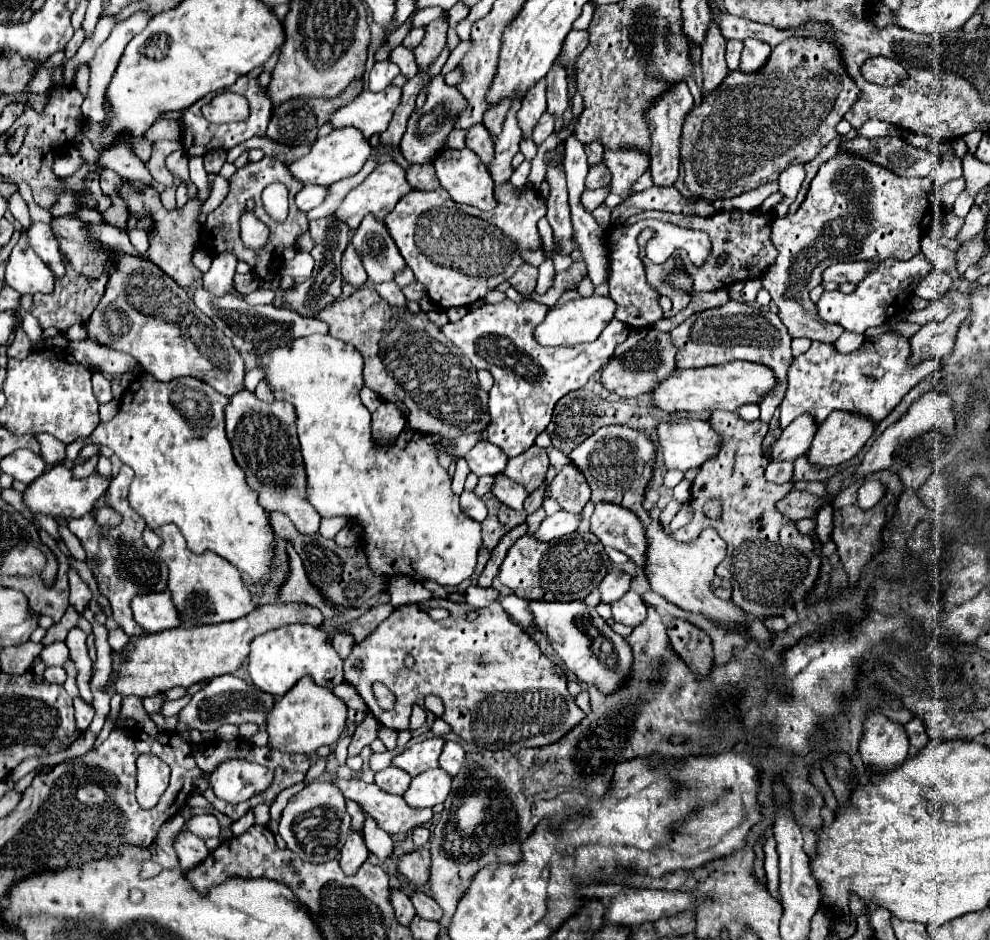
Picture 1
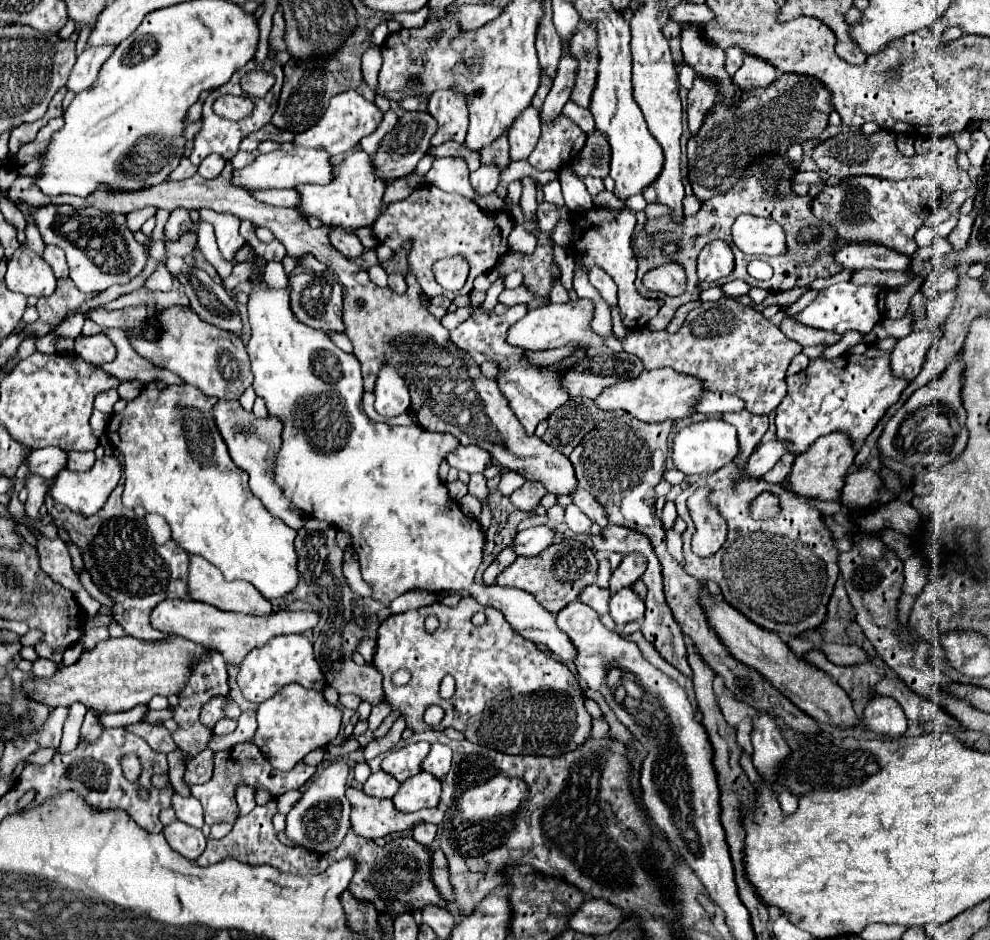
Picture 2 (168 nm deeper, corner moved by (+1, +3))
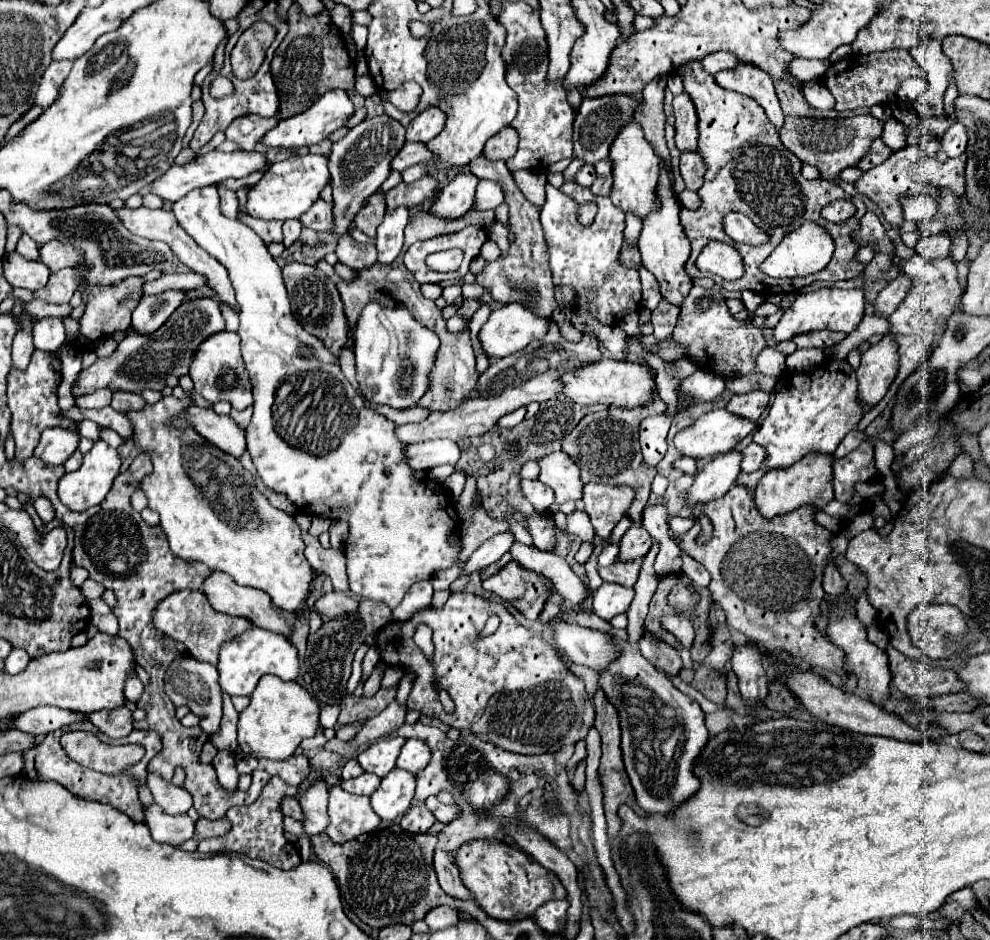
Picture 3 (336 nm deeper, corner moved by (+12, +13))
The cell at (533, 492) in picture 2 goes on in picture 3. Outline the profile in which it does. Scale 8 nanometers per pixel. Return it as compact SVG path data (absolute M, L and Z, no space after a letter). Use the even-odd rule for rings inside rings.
M522 480L522 492L524 496L532 502L536 510L548 510L554 502L554 492L552 488L544 486L542 482L532 482L532 480Z

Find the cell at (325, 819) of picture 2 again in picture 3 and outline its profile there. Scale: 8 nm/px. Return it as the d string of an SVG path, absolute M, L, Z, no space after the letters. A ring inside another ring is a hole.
M324 778L316 780L314 786L310 786L302 800L300 800L300 806L302 806L302 812L306 816L306 822L304 822L304 830L308 836L312 834L322 834L326 830L326 796L328 796L328 790L326 790L326 784L324 784Z

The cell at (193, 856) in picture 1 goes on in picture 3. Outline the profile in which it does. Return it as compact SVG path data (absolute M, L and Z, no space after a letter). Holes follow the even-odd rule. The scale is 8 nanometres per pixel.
M158 804L144 806L142 812L144 812L144 822L146 822L154 842L166 842L166 844L180 846L182 842L186 842L194 836L196 822L188 814L170 816L170 814L162 812L162 808Z

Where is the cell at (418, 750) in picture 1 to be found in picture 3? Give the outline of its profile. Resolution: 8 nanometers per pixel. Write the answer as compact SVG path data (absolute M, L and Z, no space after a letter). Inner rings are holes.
M388 736L388 738L376 740L364 752L360 752L356 760L358 760L358 764L362 764L362 768L366 772L372 772L372 774L384 778L394 768L398 750L404 746L404 742L406 740L400 736Z

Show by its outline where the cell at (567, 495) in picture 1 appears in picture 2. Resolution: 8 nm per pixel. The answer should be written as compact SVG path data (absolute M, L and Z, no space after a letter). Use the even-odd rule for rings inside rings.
M573 490L569 492L571 496L571 502L585 514L589 516L593 522L597 522L599 526L607 526L607 520L605 520L605 510L601 510L601 504L585 490Z

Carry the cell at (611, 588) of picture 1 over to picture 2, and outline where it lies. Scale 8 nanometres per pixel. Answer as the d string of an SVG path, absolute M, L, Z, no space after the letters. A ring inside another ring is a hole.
M637 554L625 556L611 574L611 580L609 580L611 594L619 592L625 586L633 586L633 582L637 582L641 578L641 572L645 572L645 558L637 556Z

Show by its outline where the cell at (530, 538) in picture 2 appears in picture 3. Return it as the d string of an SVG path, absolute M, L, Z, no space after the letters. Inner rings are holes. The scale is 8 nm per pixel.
M504 532L504 534L496 534L490 540L486 540L476 552L472 552L472 556L468 558L468 562L462 568L462 576L470 576L474 572L482 572L486 566L494 564L496 560L502 558L504 552L510 550L514 542L512 532Z

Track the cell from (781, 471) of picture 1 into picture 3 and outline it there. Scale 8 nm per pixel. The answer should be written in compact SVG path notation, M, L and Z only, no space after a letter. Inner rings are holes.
M748 444L744 450L742 450L742 462L740 462L740 468L744 472L754 472L758 468L762 468L762 458L766 458L766 450L762 450L762 446L758 444Z

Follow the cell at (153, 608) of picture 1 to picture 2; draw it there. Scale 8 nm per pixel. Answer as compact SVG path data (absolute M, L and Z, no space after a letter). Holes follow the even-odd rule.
M163 600L159 602L149 620L151 626L161 630L161 632L173 632L179 634L187 640L193 640L197 644L203 644L205 648L211 648L215 652L221 652L223 658L227 660L227 664L239 664L245 654L261 644L265 644L267 640L271 640L273 636L279 634L303 634L307 630L311 630L317 624L319 614L313 610L303 610L303 612L277 612L277 614L269 614L269 616L247 616L247 614L233 614L233 612L223 612L217 610L211 604L203 604L203 602L193 602L193 600Z

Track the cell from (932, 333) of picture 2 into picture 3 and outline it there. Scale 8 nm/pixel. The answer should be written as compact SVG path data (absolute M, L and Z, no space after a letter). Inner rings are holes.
M882 338L876 346L866 350L862 354L862 364L856 372L858 378L858 400L864 406L876 406L884 394L888 392L888 386L896 378L898 372L898 352L894 350L896 344L890 342L890 338Z

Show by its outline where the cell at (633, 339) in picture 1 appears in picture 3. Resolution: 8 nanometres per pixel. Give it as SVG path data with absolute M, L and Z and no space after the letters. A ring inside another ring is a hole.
M508 304L492 310L488 322L478 332L478 340L488 358L504 358L524 350L532 340L542 338L548 324L548 318L538 318L518 304Z

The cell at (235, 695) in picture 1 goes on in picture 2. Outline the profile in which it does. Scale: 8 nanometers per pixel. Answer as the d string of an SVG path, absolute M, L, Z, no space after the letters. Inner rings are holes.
M213 696L209 700L209 704L205 704L201 708L201 722L207 726L207 728L213 728L217 720L221 720L225 716L225 706L227 702L231 700L231 696Z

